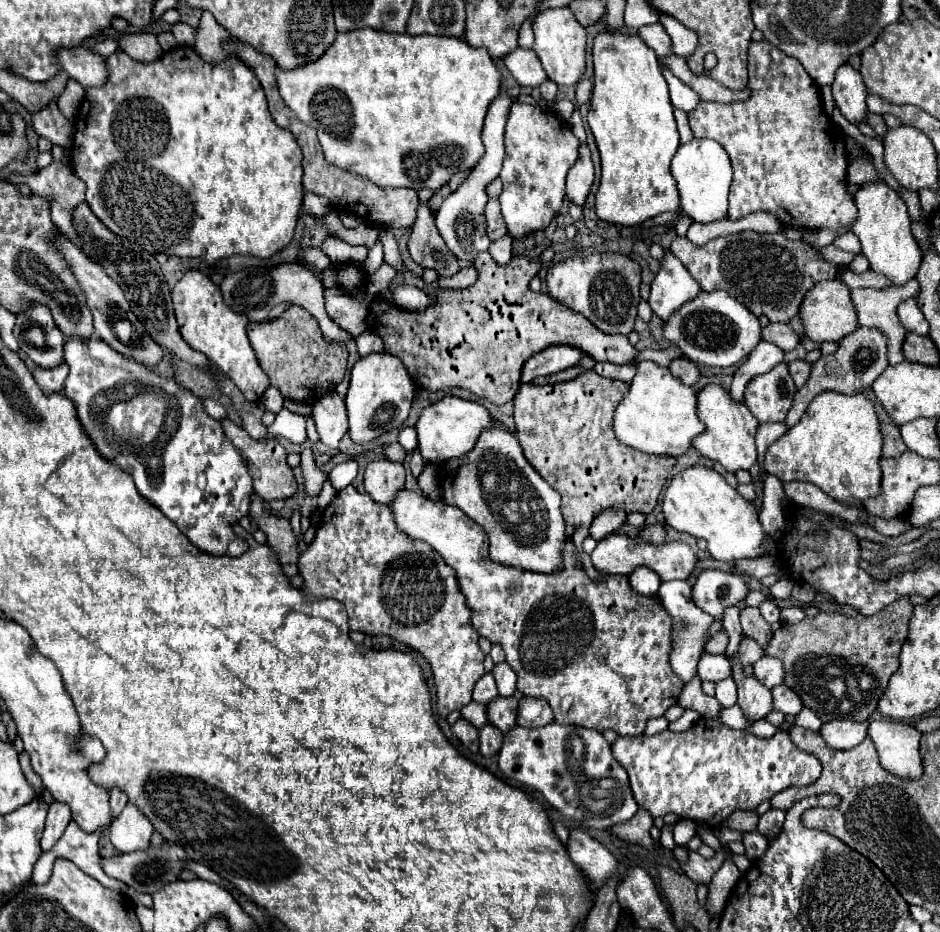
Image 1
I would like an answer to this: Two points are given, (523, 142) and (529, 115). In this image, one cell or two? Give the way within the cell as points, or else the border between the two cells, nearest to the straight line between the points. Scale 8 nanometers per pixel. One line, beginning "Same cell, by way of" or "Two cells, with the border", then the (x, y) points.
Same cell, by way of (523, 129)

